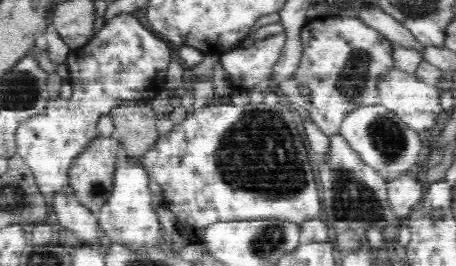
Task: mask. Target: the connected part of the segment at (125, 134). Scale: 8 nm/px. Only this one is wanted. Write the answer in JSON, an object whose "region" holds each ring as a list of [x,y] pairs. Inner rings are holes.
{"region":[[[148,102],[119,105],[118,108],[112,109],[109,116],[112,118],[115,129],[111,137],[121,143],[123,155],[127,156],[133,163],[139,163],[146,153],[155,147],[155,143],[161,137],[156,130],[156,120],[160,117]]]}

